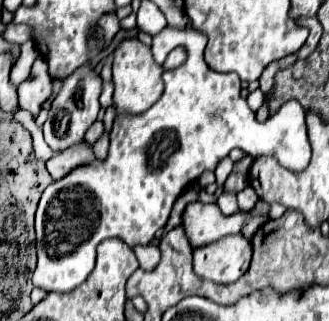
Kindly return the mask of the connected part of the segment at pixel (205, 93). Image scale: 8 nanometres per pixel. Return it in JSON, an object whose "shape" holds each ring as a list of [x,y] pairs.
{"shape":[[[165,27],[159,35],[153,37],[153,59],[157,63],[165,63],[167,55],[175,47],[187,49],[187,61],[177,69],[163,71],[165,93],[163,97],[147,109],[143,115],[131,115],[131,119],[115,119],[111,131],[109,155],[105,161],[95,161],[91,167],[77,167],[71,175],[59,179],[59,183],[51,183],[39,201],[35,215],[35,231],[37,231],[37,269],[33,273],[33,285],[45,291],[73,291],[81,285],[95,267],[95,249],[103,239],[117,237],[127,243],[131,249],[137,245],[151,243],[157,229],[165,227],[171,207],[175,199],[199,179],[203,171],[214,171],[217,163],[225,159],[231,149],[243,149],[253,157],[273,155],[283,167],[291,171],[303,171],[311,159],[311,147],[307,139],[305,127],[305,109],[287,101],[273,113],[265,123],[255,119],[255,113],[249,109],[247,101],[241,97],[241,79],[235,73],[215,73],[203,61],[203,49],[207,45],[207,37],[193,27]]]}

